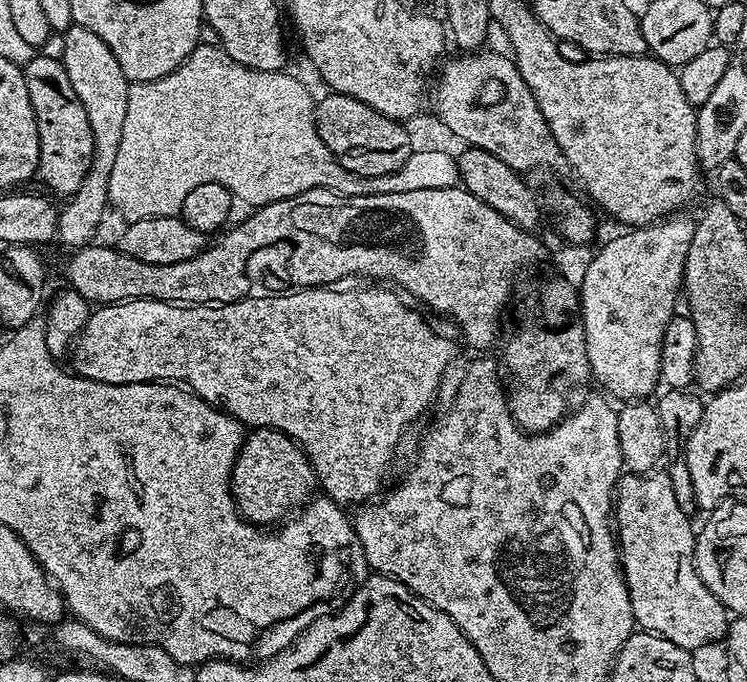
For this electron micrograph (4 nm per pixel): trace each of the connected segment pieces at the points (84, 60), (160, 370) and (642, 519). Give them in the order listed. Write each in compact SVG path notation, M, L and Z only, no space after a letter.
M71 27L63 33L66 38L66 50L62 61L66 75L70 77L70 86L74 86L74 94L82 102L82 110L86 110L86 118L90 118L90 134L94 134L94 158L90 162L90 170L72 196L67 197L65 208L58 212L56 240L64 243L68 250L87 248L97 239L96 231L104 220L104 211L109 211L108 187L110 173L114 171L114 161L118 159L118 146L122 143L122 126L126 126L126 106L128 105L128 85L126 74L122 74L122 66L118 66L118 58L94 34L94 30Z
M340 286L297 288L285 291L283 294L266 296L253 294L245 300L236 300L232 304L219 306L181 306L170 304L166 300L126 300L122 304L106 304L97 307L89 315L86 326L80 331L80 336L71 349L70 368L75 375L107 384L179 382L195 396L201 396L206 403L228 413L249 429L272 428L274 431L284 432L295 440L308 456L323 495L341 506L349 506L348 504L359 506L381 495L385 487L384 479L392 468L392 459L396 456L396 447L399 446L404 431L431 406L432 399L435 398L436 391L439 390L440 383L443 382L444 375L447 374L448 367L456 356L457 344L455 339L452 341L450 337L435 332L431 322L427 320L429 317L423 311L420 313L407 308L391 287L368 287L372 288L348 288L345 292Z
M667 471L621 475L614 497L614 535L618 541L620 567L624 570L624 581L636 623L643 631L674 642L674 646L697 650L706 647L711 640L723 641L728 634L730 613L698 574L696 532L688 520L691 520L689 513L684 512L674 498L674 486L670 486Z

